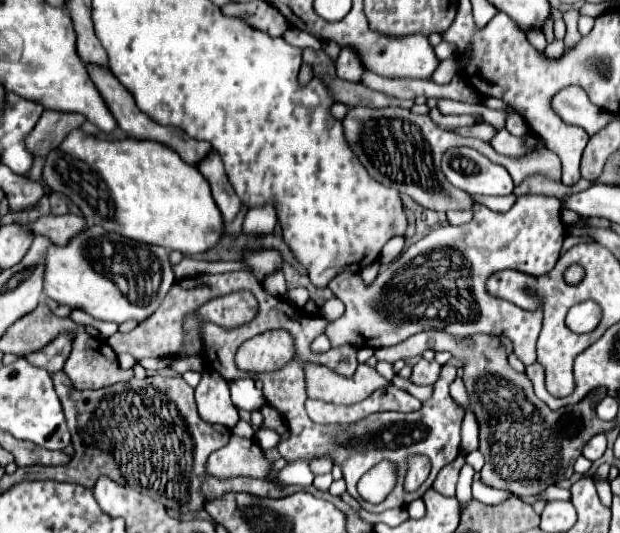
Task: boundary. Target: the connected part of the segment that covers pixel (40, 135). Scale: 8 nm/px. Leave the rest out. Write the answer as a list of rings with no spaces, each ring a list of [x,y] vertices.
[[[45,111],[29,137],[25,137],[25,145],[29,147],[31,155],[45,157],[51,149],[61,145],[61,141],[77,129],[85,121],[83,115],[77,113],[55,113],[55,111]]]

